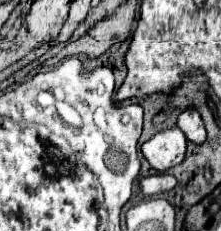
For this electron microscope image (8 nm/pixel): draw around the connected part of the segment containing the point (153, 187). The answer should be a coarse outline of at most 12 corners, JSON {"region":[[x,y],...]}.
{"region":[[156,173],[140,181],[144,195],[160,195],[176,187],[176,177]]}

